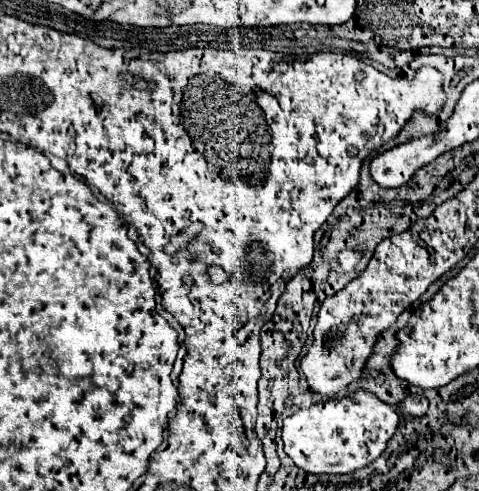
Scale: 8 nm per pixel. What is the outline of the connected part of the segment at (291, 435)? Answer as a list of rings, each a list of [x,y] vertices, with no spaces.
[[[358,389],[350,397],[316,403],[310,409],[300,409],[286,417],[282,425],[284,451],[306,473],[352,475],[384,453],[399,420],[393,407],[380,401],[376,395]]]

